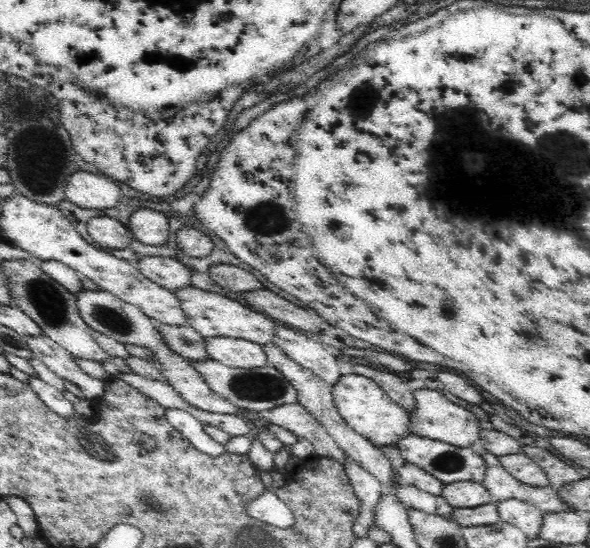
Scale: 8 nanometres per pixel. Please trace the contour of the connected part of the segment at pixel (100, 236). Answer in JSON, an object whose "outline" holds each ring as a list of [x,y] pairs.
{"outline":[[[96,216],[88,220],[86,230],[92,240],[104,248],[123,249],[132,239],[124,225],[108,216]]]}

